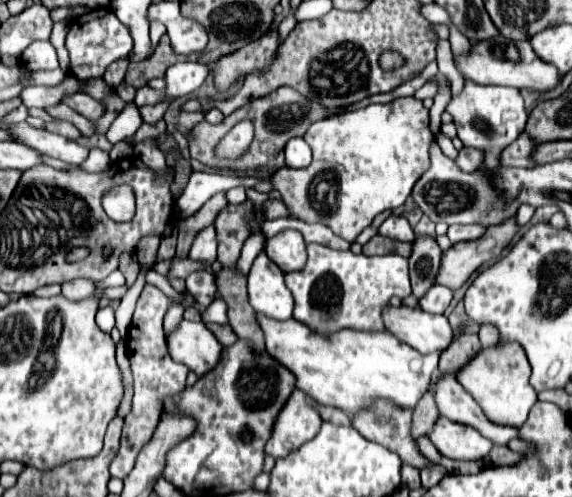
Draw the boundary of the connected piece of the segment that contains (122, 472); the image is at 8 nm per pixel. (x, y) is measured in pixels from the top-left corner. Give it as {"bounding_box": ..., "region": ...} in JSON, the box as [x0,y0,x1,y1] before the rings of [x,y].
{"bounding_box":[110,285,188,479],"region":[[[146,285],[144,291],[140,293],[132,323],[128,327],[126,349],[128,349],[128,357],[134,373],[134,401],[132,401],[132,411],[124,419],[120,449],[110,463],[110,475],[118,479],[124,479],[132,471],[140,449],[150,441],[162,415],[162,399],[170,393],[180,393],[186,387],[188,367],[172,361],[166,347],[164,331],[162,331],[162,321],[170,305],[174,305],[170,297],[166,297],[158,287]]]}

